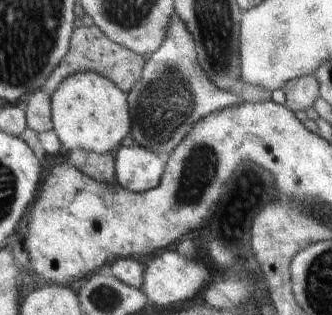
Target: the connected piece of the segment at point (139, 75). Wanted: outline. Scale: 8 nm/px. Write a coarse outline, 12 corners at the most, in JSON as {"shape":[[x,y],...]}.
{"shape":[[81,26],[71,53],[47,81],[55,95],[71,75],[94,71],[130,94],[147,69],[144,55]]}

